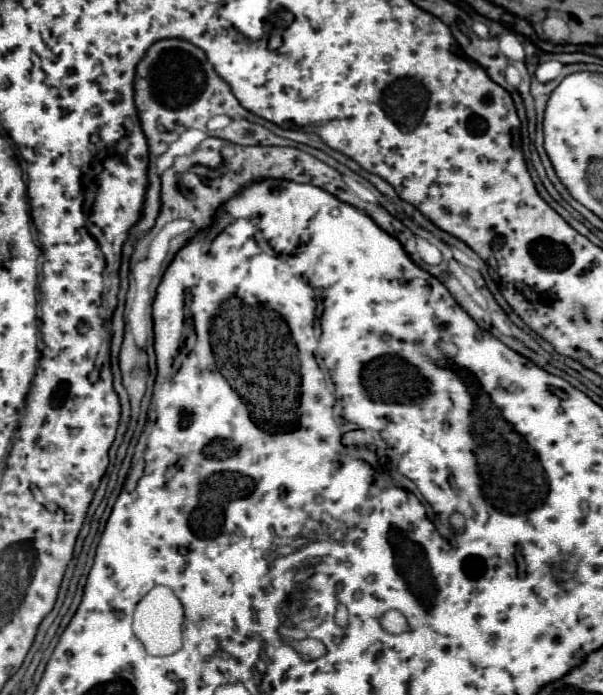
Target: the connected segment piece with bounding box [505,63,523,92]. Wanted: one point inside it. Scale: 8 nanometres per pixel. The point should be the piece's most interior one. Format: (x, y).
(513, 76)

